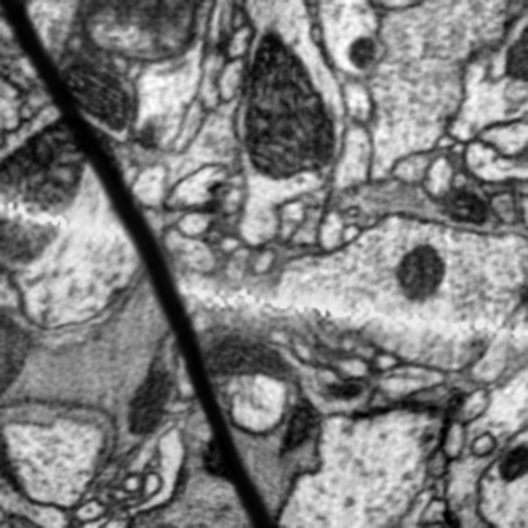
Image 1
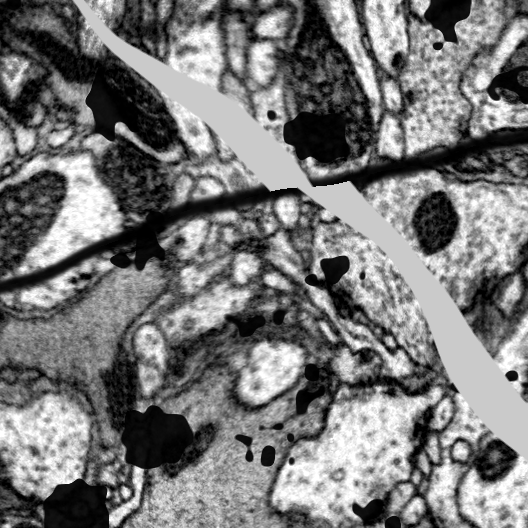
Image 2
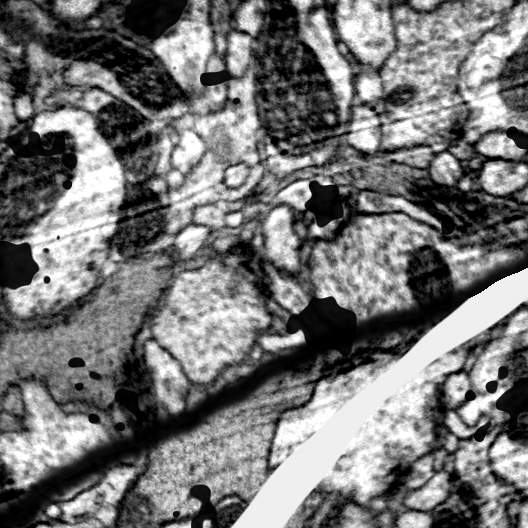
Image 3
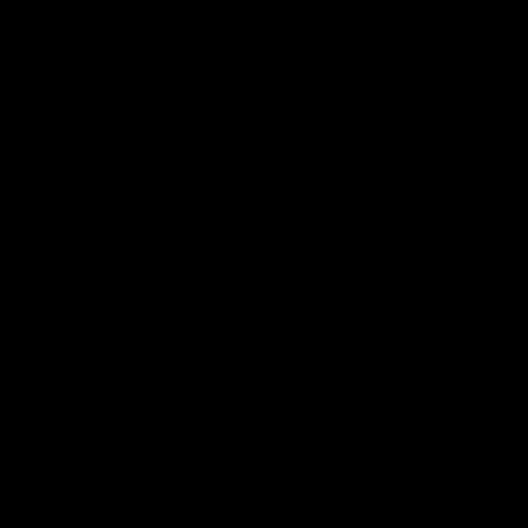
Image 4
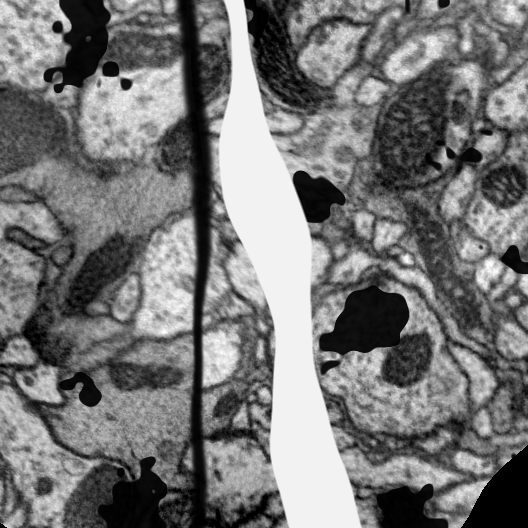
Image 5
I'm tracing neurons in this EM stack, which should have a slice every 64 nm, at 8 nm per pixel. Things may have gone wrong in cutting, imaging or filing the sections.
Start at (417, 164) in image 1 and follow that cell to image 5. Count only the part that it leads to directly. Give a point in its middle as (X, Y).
(471, 250)

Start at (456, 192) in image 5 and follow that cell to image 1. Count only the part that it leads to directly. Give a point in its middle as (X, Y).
(355, 167)

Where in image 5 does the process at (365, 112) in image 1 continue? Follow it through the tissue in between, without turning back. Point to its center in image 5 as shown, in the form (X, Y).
(490, 145)

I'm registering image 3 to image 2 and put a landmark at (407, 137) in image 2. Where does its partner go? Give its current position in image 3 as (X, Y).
(383, 138)

